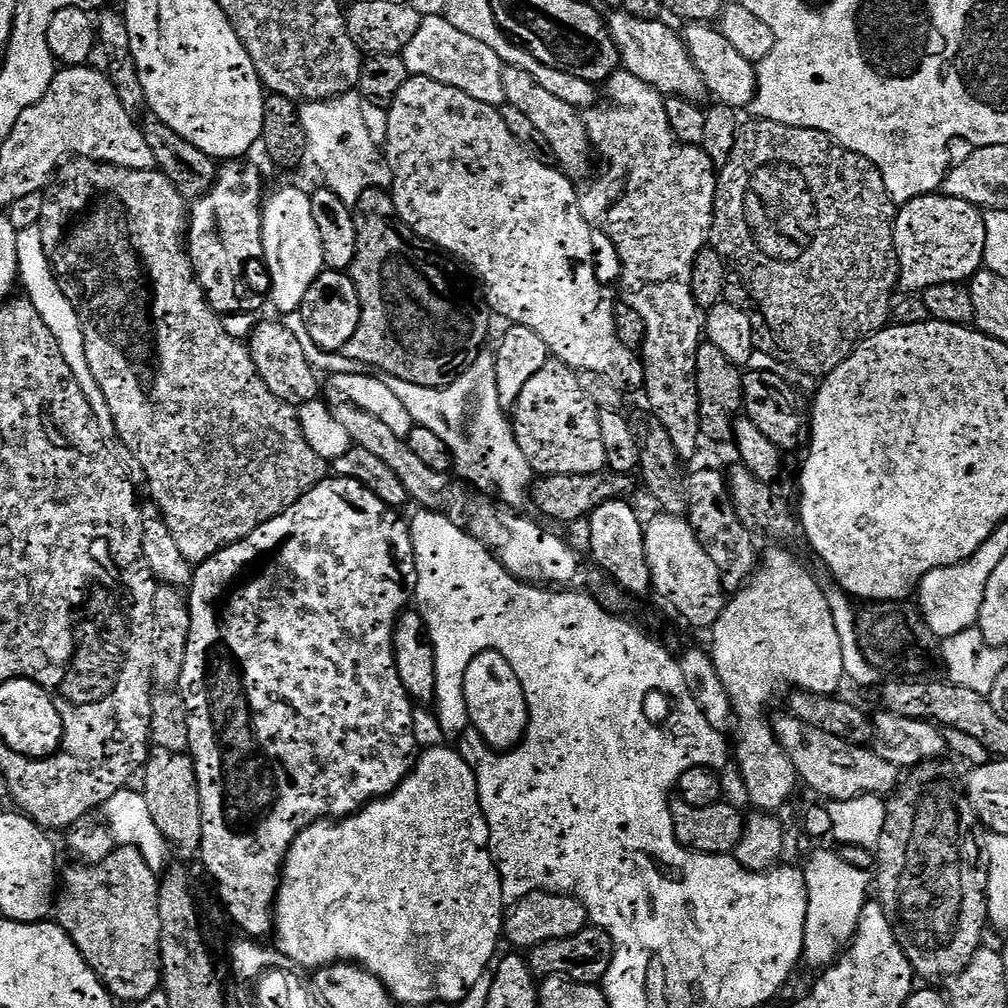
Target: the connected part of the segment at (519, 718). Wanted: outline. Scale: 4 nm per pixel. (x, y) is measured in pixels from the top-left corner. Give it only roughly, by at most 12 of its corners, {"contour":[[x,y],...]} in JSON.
{"contour":[[478,654],[465,674],[471,727],[496,750],[528,728],[516,666]]}

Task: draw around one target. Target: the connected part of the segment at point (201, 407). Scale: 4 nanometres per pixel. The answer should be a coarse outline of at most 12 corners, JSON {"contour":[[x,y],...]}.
{"contour":[[72,158],[52,268],[193,566],[330,468],[163,172]]}

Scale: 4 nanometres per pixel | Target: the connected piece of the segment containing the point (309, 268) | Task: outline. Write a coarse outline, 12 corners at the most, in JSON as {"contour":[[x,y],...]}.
{"contour":[[311,195],[264,201],[270,304],[299,312],[326,268]]}

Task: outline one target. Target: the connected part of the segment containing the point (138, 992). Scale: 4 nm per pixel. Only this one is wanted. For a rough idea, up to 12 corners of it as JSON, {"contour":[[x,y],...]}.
{"contour":[[139,849],[63,869],[58,923],[117,1001],[162,988]]}

